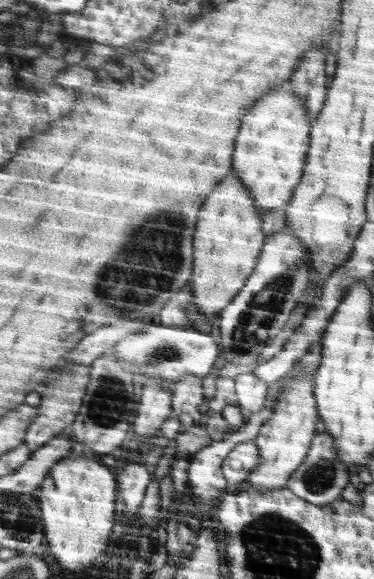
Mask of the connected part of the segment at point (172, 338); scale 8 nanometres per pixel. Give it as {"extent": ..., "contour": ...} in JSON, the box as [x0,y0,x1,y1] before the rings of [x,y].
{"extent":[116,323,221,389],"contour":[[[156,323],[144,329],[142,333],[128,335],[116,345],[116,351],[126,363],[136,365],[136,369],[140,369],[138,373],[144,374],[146,379],[162,380],[172,389],[176,387],[176,382],[186,377],[186,374],[205,377],[210,369],[213,369],[218,355],[221,355],[221,348],[211,333],[202,333],[194,328],[182,330],[180,327],[162,323]]]}

